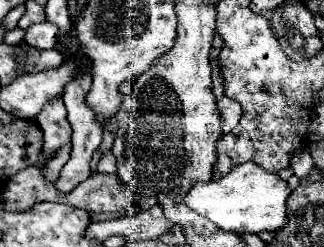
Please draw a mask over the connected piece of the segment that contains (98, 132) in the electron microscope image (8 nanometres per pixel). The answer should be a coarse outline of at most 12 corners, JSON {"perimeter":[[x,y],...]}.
{"perimeter":[[76,75],[64,89],[72,125],[72,153],[58,189],[72,191],[90,177],[102,143],[102,125],[84,97],[92,77]]}

